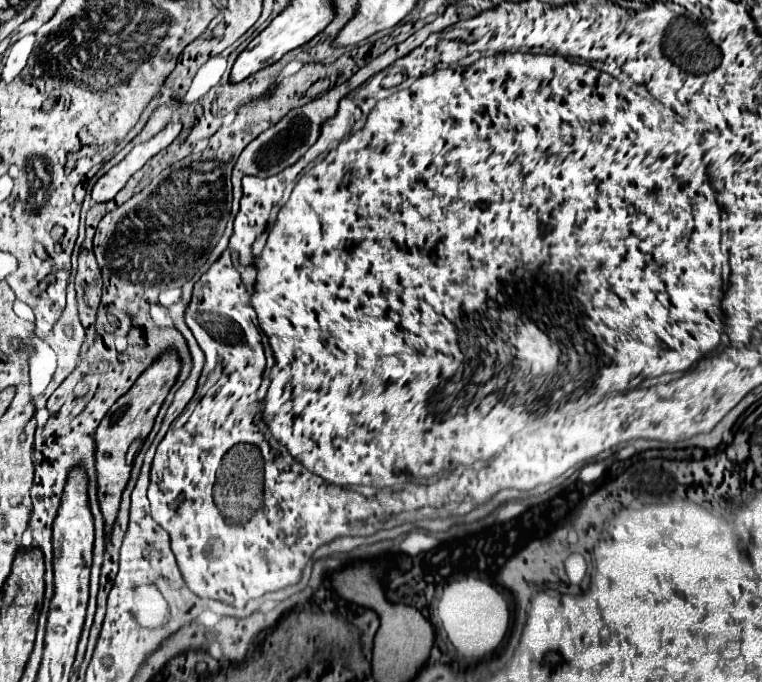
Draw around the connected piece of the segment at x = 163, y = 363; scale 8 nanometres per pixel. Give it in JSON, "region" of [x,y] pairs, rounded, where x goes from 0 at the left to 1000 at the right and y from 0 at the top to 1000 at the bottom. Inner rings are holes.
{"region":[[[228,518],[213,521],[199,538],[194,538],[178,556],[173,570],[168,576],[163,576],[144,597],[144,603],[136,609],[136,614],[131,617],[131,623],[126,629],[126,641],[123,641],[123,647],[126,647],[126,705],[129,705],[129,738],[131,738],[131,749],[136,758],[139,793],[144,793],[144,782],[152,767],[152,755],[155,755],[155,743],[157,743],[157,729],[171,702],[171,691],[173,691],[173,679],[165,676],[165,664],[176,647],[189,647],[192,638],[197,635],[202,614],[234,553],[234,544],[236,544],[234,523]]]}

